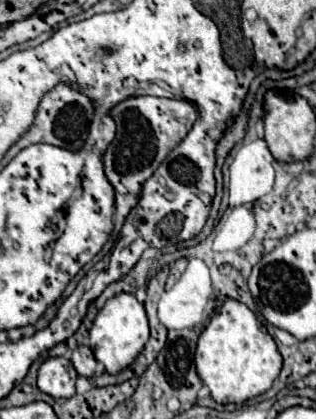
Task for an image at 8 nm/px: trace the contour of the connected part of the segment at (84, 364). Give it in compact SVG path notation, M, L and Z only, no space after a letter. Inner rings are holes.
M79 345L71 355L71 363L77 369L77 373L85 375L85 377L91 377L95 373L95 367L97 367L95 355L93 355L89 345Z

